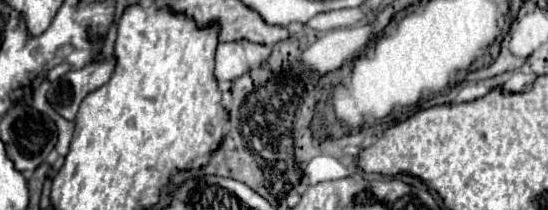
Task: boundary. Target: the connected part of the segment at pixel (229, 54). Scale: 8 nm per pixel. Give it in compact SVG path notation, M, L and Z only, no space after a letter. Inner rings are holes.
M235 40L235 42L221 42L217 48L217 66L215 76L219 82L235 80L243 74L247 74L253 66L263 64L271 54L271 46L255 44L247 40Z

